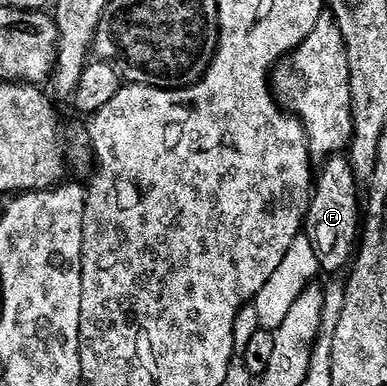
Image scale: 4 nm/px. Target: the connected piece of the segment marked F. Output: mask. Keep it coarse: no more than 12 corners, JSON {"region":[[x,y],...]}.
{"region":[[347,155],[323,161],[303,235],[321,273],[349,265],[362,202]]}

